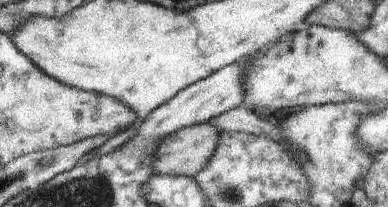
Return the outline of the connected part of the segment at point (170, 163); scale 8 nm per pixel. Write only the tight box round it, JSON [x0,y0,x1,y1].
[153,122,222,177]

